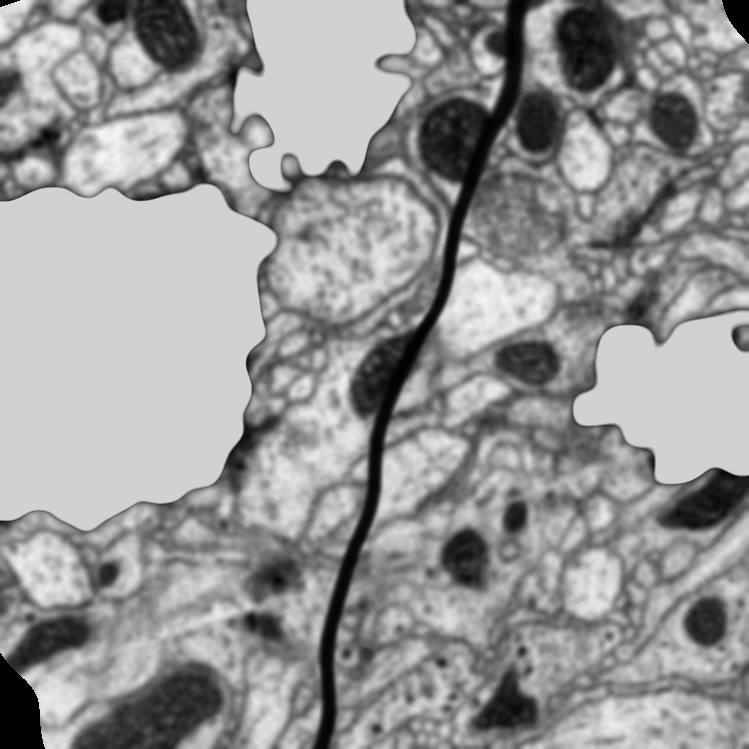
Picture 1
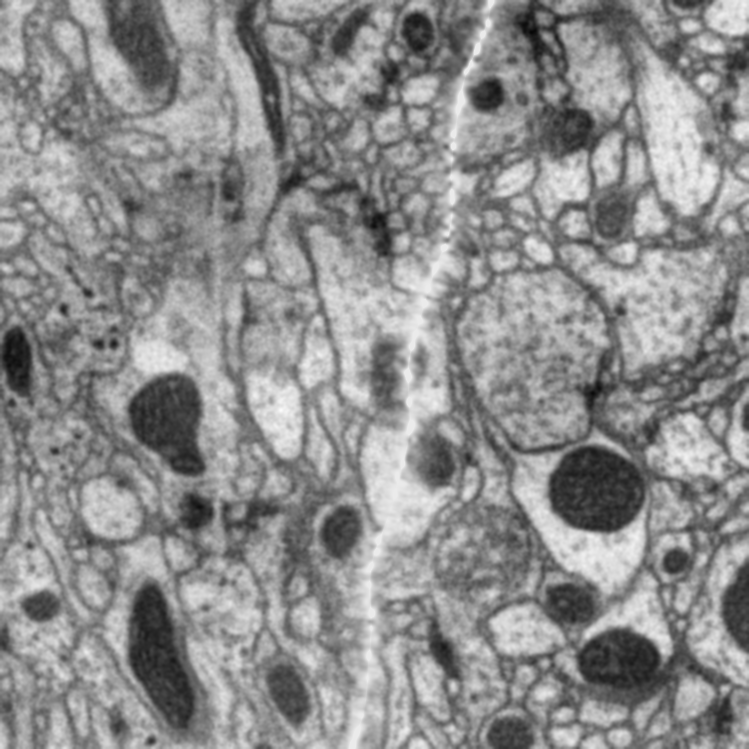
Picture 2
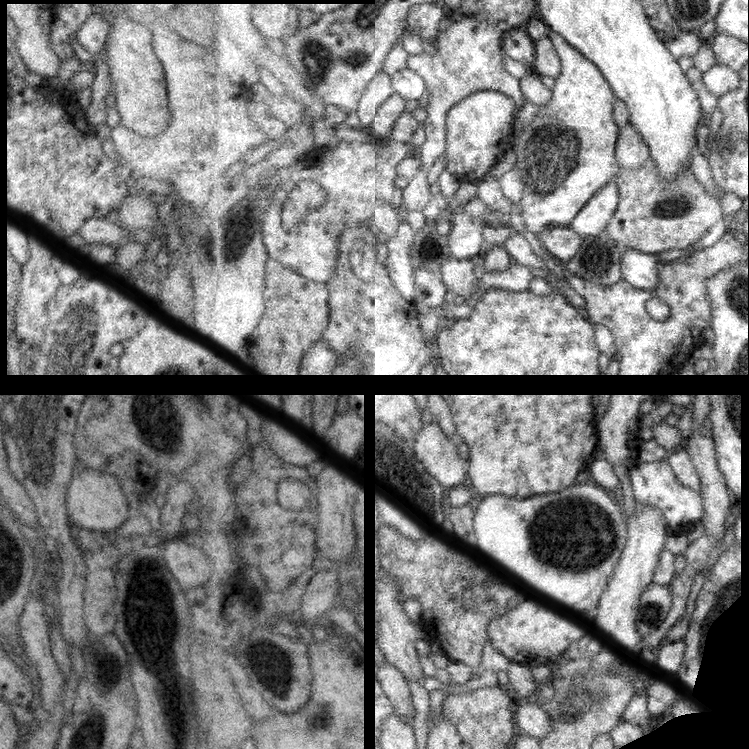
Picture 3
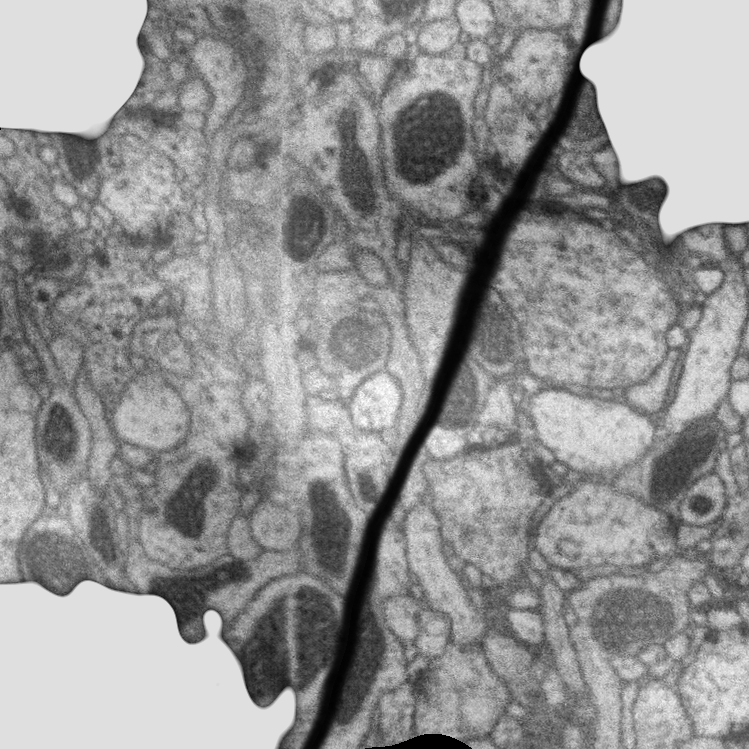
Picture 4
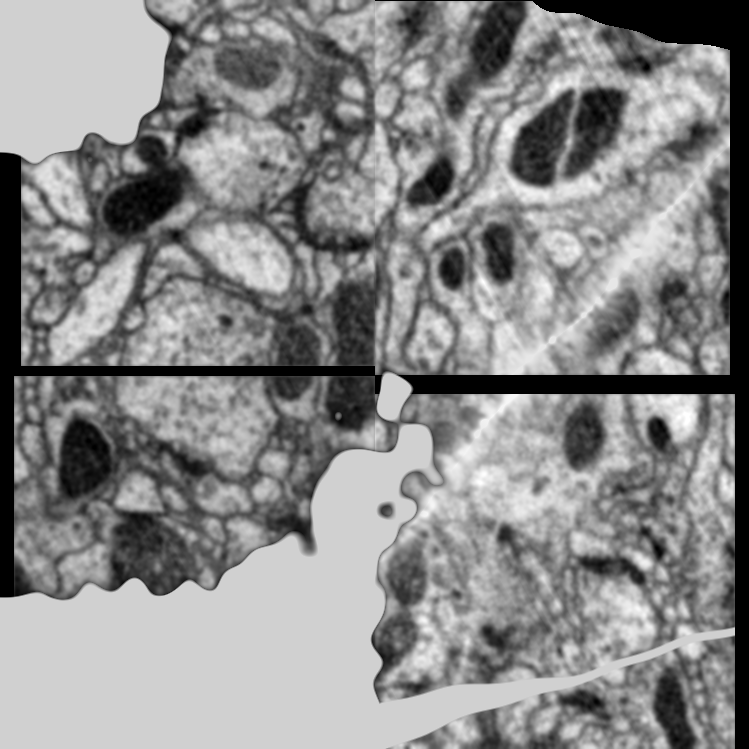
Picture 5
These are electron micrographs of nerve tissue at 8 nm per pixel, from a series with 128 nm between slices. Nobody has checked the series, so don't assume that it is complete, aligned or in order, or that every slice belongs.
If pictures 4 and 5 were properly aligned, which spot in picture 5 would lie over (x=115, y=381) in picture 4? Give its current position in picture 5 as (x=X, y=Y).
(x=687, y=437)

